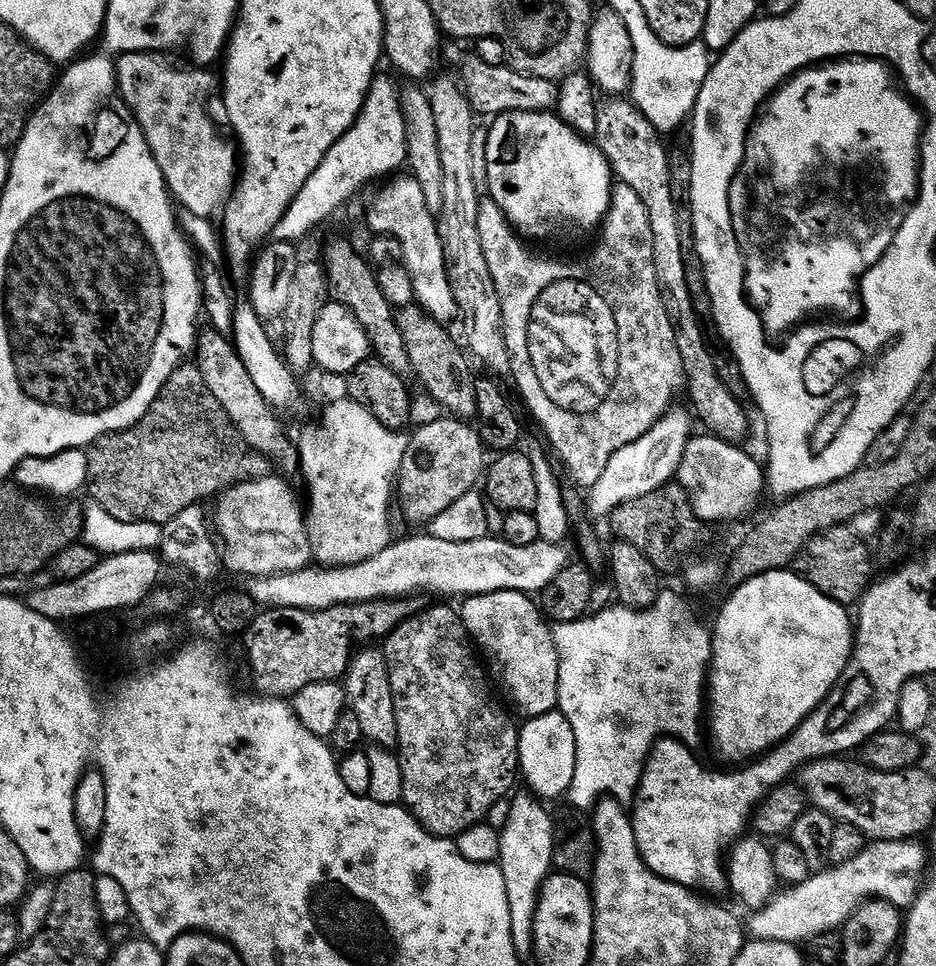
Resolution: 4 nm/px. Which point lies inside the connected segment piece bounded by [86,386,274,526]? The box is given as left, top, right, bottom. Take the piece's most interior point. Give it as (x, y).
(177, 457)

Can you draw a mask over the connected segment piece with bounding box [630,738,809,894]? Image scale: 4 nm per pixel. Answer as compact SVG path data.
M665 738L656 741L648 762L644 765L644 773L640 786L636 789L636 798L630 808L634 838L638 842L640 856L646 866L663 880L671 880L673 884L681 884L686 889L697 893L729 891L728 873L726 871L726 853L741 837L745 835L750 821L762 800L777 785L783 785L793 775L792 764L801 760L809 763L805 756L792 752L769 751L761 755L749 768L741 772L711 772L700 765L697 753L688 748L681 740Z

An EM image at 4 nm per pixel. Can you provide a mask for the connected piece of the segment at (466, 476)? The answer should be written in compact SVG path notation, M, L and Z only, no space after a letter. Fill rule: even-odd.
M443 418L444 420L432 420L424 424L416 433L411 433L408 441L408 449L402 458L398 477L398 504L404 511L404 516L412 524L431 525L432 521L438 519L458 498L473 491L476 483L481 483L486 472L486 459L484 452L486 446L480 437L479 431L471 423L455 418Z

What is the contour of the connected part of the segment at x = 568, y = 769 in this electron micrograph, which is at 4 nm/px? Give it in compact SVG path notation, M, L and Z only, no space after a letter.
M558 710L541 716L533 716L528 725L520 728L520 766L519 775L528 783L527 791L541 801L567 797L574 782L576 769L576 743L570 722Z

